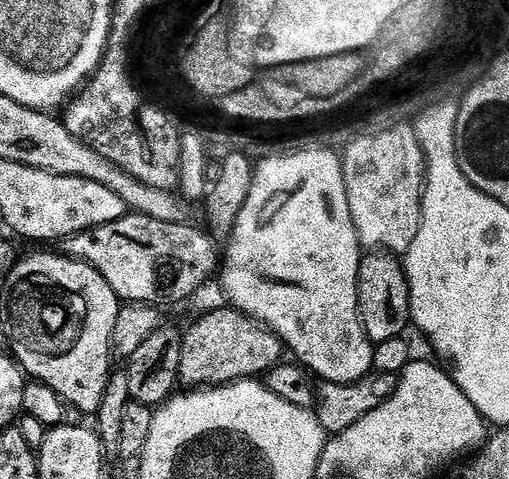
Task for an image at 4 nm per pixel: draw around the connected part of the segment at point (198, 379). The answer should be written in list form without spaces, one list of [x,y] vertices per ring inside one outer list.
[[[233,306],[225,307],[200,317],[187,330],[186,336],[184,332],[181,337],[182,361],[178,375],[183,385],[202,386],[207,382],[256,378],[262,374],[260,372],[269,373],[283,363],[284,343],[274,329]]]

